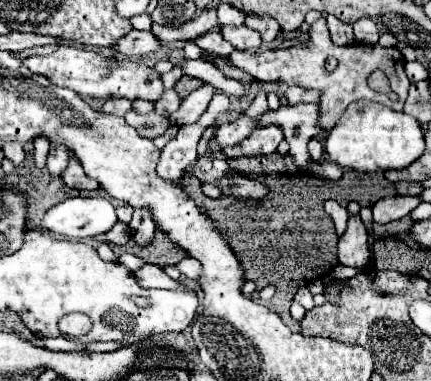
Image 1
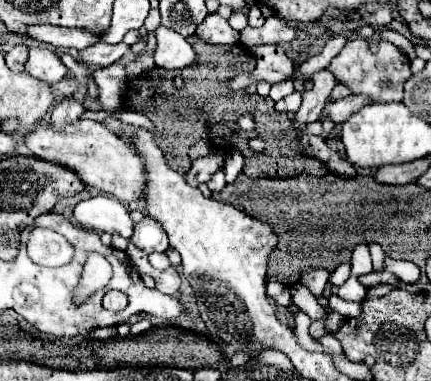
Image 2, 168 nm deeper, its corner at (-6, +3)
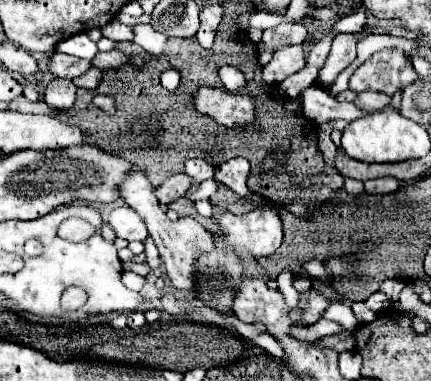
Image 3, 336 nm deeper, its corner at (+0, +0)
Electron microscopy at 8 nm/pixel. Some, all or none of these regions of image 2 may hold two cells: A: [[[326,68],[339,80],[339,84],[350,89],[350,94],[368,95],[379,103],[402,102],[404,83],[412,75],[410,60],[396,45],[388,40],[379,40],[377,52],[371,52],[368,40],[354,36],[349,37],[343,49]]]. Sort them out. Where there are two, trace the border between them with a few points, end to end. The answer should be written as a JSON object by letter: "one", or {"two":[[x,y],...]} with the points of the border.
{"A":"one"}

